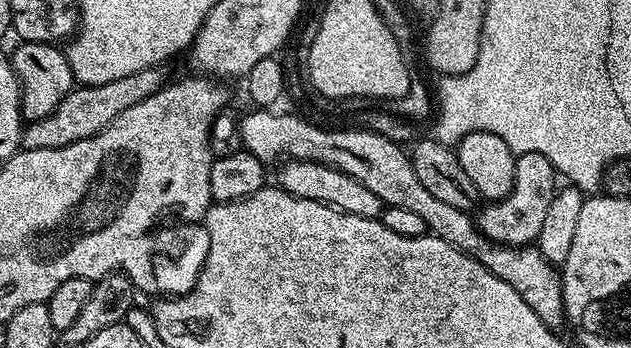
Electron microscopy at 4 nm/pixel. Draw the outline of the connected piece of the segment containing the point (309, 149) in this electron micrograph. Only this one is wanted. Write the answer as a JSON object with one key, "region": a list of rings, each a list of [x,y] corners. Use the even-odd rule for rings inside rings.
{"region":[[[258,107],[253,111],[255,113],[250,113],[247,117],[243,116],[240,121],[242,148],[245,152],[264,163],[271,163],[270,161],[284,155],[283,157],[290,156],[295,160],[316,161],[322,165],[332,165],[344,171],[346,175],[352,175],[354,179],[364,183],[364,187],[368,187],[368,191],[372,191],[372,195],[379,197],[383,206],[405,207],[407,211],[413,211],[415,215],[420,215],[420,219],[424,219],[427,230],[433,236],[444,239],[449,245],[454,245],[460,252],[473,257],[488,271],[492,271],[492,275],[504,279],[504,283],[508,283],[508,287],[512,287],[520,295],[520,299],[524,299],[524,303],[528,303],[528,307],[532,307],[532,311],[536,311],[536,315],[540,315],[540,319],[547,327],[555,331],[563,328],[566,312],[562,302],[562,275],[556,268],[555,262],[544,259],[544,255],[536,247],[519,247],[509,243],[499,243],[485,237],[481,229],[478,228],[475,218],[467,210],[457,209],[448,203],[440,203],[440,199],[433,197],[424,187],[424,183],[420,183],[420,179],[416,179],[414,163],[410,159],[409,152],[401,144],[385,138],[384,135],[372,133],[363,127],[326,130],[321,129],[318,125],[313,125],[310,121],[305,121],[302,117],[293,117],[290,113],[274,113],[278,111],[271,111],[266,107]]]}

